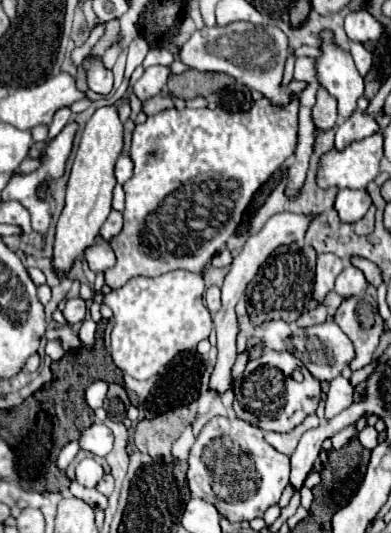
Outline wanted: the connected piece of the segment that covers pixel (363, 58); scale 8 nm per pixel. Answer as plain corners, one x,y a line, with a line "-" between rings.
348,41
348,49
354,57
354,63
356,63
356,69
360,75
366,75
368,69
372,67
372,53
358,41

